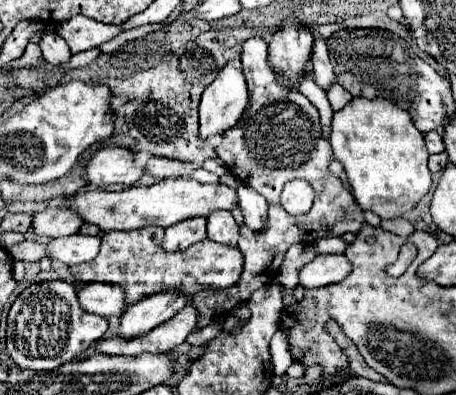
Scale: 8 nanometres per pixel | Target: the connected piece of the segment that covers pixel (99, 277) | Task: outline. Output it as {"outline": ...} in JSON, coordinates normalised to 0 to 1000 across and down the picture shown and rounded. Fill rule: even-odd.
{"outline":[[[311,575],[294,585],[237,585],[224,600],[224,625],[211,656],[197,666],[175,666],[154,676],[158,696],[175,716],[259,716],[276,737],[276,772],[294,772],[298,762],[342,747],[355,737],[390,737],[421,757],[443,732],[496,732],[509,727],[531,691],[531,641],[522,625],[500,625],[447,605],[443,615],[425,615],[408,635],[355,635],[355,575]]]}

